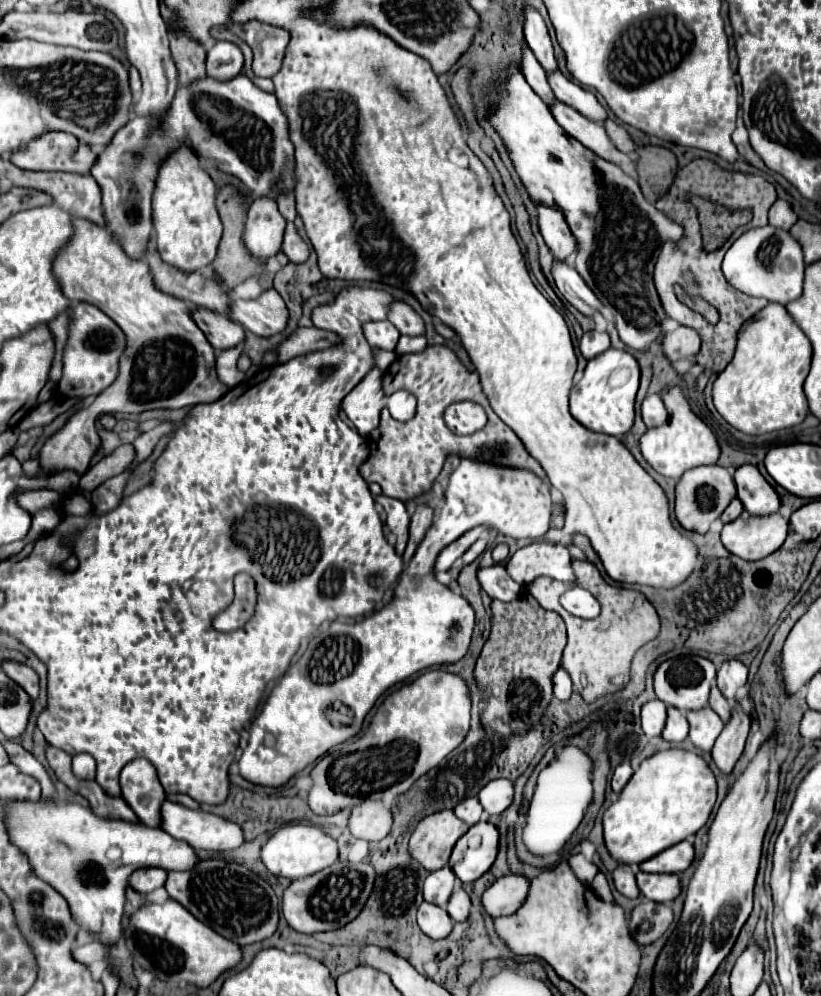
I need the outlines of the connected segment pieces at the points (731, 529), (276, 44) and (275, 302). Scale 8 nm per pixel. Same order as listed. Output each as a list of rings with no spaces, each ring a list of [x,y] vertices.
[[[780,514],[740,516],[724,524],[722,544],[744,560],[762,560],[776,552],[788,534],[788,520]]]
[[[248,22],[232,28],[238,36],[242,36],[242,40],[246,40],[246,44],[254,52],[254,76],[272,78],[274,74],[278,74],[290,34],[282,28],[260,22]]]
[[[266,290],[258,300],[234,300],[234,302],[240,302],[240,306],[232,306],[232,302],[230,302],[228,316],[236,316],[244,324],[244,328],[248,328],[250,332],[254,332],[258,336],[272,336],[286,328],[288,308],[276,290]]]

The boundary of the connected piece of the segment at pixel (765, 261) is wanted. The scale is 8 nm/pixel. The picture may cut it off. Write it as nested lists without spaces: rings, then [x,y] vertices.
[[[766,224],[744,232],[726,252],[722,262],[722,272],[732,286],[744,294],[762,296],[770,302],[786,304],[802,294],[804,280],[804,258],[800,244],[790,236],[788,230],[776,230]]]

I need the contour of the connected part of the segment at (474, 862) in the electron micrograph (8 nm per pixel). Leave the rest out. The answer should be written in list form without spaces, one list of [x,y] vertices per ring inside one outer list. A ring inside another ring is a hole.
[[[478,822],[456,842],[450,866],[462,882],[474,882],[488,872],[498,854],[498,838],[494,824]]]

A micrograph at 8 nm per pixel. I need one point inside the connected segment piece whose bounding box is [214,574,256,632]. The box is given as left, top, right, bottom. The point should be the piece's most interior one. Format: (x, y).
(238, 613)

